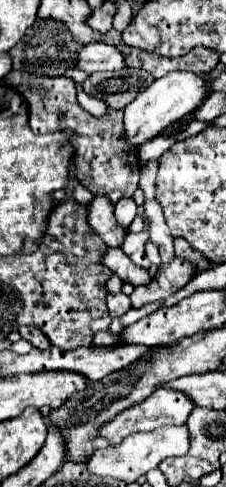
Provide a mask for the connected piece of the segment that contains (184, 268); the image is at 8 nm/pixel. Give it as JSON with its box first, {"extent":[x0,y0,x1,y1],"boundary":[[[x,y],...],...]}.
{"extent":[129,258,195,308],"boundary":[[[173,258],[171,264],[161,264],[157,276],[147,286],[139,286],[133,290],[133,294],[129,296],[131,306],[139,308],[149,302],[161,302],[169,298],[179,288],[183,288],[193,274],[195,268],[191,266],[191,262],[183,262],[181,258]]]}

